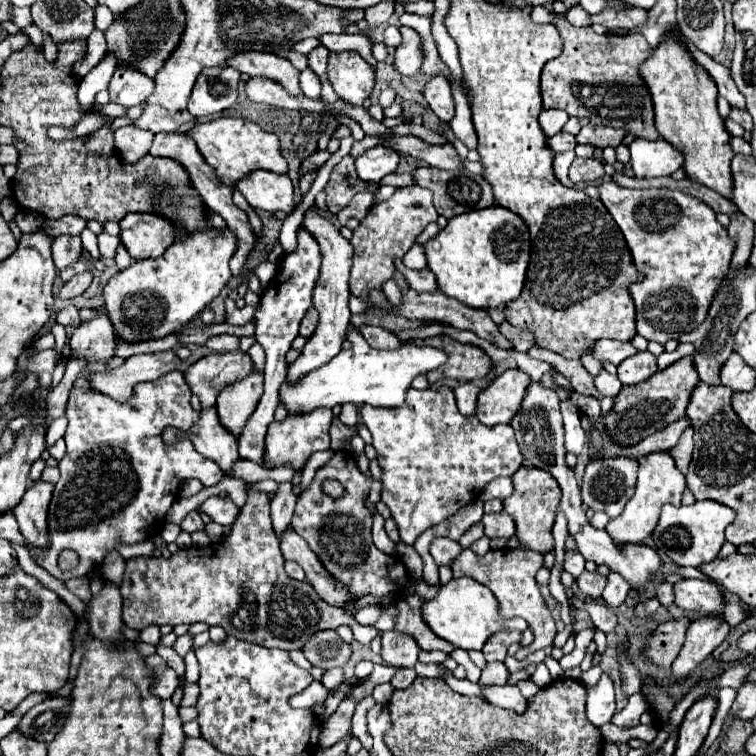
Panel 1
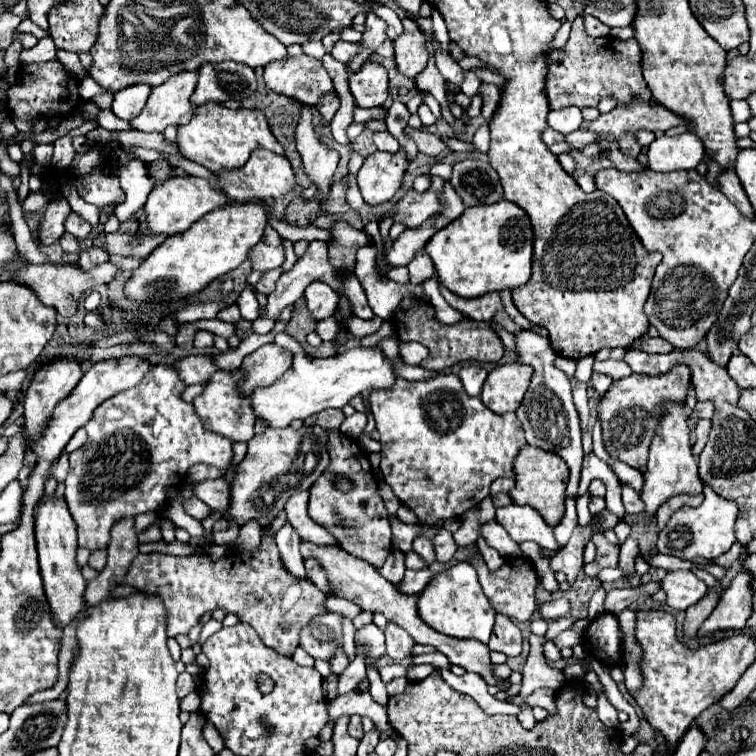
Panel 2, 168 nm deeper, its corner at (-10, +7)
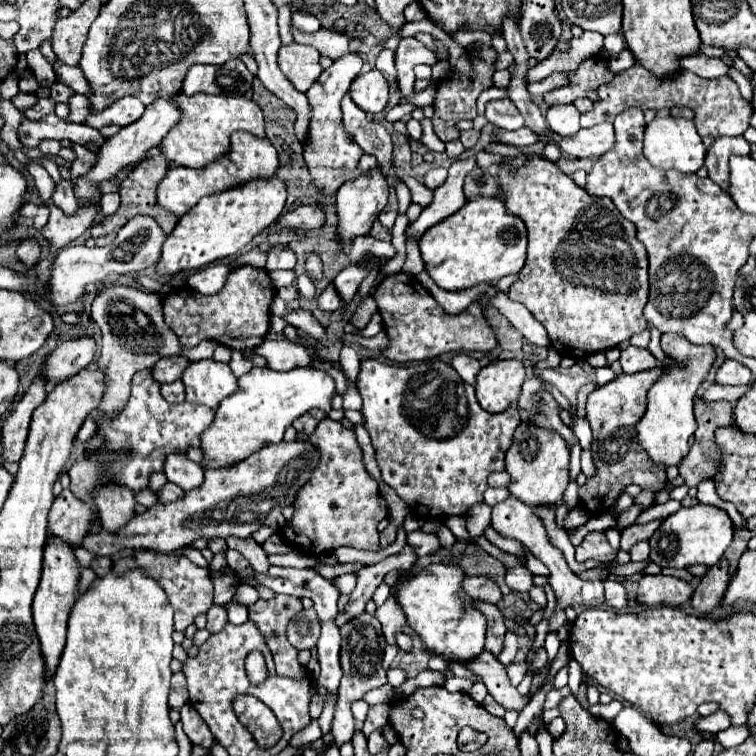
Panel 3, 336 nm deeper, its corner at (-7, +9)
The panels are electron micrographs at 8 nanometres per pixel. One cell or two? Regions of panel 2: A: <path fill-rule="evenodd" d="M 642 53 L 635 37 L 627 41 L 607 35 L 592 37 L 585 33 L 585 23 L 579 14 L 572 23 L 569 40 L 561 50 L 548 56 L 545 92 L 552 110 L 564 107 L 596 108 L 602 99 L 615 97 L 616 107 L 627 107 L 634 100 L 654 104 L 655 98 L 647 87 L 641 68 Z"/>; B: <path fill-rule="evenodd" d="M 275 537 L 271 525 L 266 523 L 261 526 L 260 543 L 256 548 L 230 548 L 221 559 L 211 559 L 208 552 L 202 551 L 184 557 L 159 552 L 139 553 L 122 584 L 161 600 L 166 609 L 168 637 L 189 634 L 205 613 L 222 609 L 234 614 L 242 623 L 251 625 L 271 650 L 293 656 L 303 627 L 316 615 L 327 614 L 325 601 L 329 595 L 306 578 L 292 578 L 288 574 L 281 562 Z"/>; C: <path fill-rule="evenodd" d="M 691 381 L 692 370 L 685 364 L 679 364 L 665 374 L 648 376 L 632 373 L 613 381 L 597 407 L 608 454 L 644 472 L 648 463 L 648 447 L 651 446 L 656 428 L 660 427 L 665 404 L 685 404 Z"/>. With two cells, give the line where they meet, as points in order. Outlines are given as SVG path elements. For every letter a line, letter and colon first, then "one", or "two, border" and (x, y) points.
A: one
B: one
C: one

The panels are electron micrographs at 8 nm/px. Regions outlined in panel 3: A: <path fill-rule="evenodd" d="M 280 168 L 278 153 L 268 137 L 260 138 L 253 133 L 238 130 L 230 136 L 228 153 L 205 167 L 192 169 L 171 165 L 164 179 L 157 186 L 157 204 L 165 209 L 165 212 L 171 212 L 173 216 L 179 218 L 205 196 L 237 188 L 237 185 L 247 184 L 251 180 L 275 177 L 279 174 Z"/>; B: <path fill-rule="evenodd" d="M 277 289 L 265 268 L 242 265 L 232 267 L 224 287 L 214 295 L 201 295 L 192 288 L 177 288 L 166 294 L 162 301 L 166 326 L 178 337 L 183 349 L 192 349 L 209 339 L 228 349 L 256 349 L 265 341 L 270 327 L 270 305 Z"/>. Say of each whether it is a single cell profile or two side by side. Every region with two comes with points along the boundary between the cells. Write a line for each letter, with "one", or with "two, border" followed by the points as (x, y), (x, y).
A: one
B: one

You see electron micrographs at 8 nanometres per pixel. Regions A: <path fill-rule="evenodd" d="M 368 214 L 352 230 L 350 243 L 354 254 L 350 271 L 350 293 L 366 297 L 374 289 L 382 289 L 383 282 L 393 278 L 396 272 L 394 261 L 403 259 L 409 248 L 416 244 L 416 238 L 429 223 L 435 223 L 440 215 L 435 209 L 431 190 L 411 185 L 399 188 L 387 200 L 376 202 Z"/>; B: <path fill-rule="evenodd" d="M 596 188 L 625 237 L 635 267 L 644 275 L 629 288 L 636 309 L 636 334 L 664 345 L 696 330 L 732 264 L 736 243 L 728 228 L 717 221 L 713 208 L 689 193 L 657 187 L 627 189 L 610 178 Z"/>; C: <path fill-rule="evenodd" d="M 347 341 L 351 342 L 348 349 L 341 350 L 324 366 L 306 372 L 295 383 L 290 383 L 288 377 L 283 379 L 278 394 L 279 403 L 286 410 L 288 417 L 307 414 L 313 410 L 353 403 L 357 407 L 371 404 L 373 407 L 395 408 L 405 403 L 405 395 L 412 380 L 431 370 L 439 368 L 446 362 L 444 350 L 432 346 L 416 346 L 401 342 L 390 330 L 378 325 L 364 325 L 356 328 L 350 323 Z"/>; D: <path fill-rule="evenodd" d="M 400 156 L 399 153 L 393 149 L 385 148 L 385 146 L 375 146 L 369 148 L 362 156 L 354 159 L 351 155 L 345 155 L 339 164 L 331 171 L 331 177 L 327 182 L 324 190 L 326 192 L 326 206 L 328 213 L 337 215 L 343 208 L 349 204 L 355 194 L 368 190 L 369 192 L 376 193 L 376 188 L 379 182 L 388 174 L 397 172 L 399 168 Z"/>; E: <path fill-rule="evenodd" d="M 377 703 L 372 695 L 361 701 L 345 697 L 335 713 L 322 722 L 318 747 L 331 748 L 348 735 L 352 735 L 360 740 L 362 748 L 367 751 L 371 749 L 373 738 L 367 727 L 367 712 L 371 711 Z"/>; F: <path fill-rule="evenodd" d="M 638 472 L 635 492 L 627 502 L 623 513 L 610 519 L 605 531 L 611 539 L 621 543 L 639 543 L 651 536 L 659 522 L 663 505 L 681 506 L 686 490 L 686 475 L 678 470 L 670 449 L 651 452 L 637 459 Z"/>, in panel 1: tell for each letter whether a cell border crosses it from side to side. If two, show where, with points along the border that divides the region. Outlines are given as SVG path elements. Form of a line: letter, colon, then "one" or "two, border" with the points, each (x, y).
A: one
B: one
C: two, border (358, 328), (357, 330), (360, 335), (373, 348), (382, 350), (392, 349), (402, 343)
D: two, border (355, 159), (356, 175), (362, 181), (374, 187)
E: two, border (358, 701), (351, 717), (350, 734)
F: one

